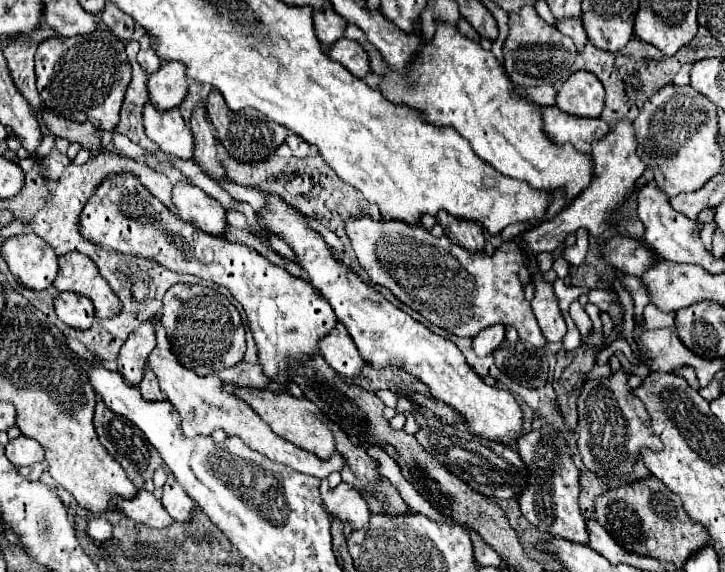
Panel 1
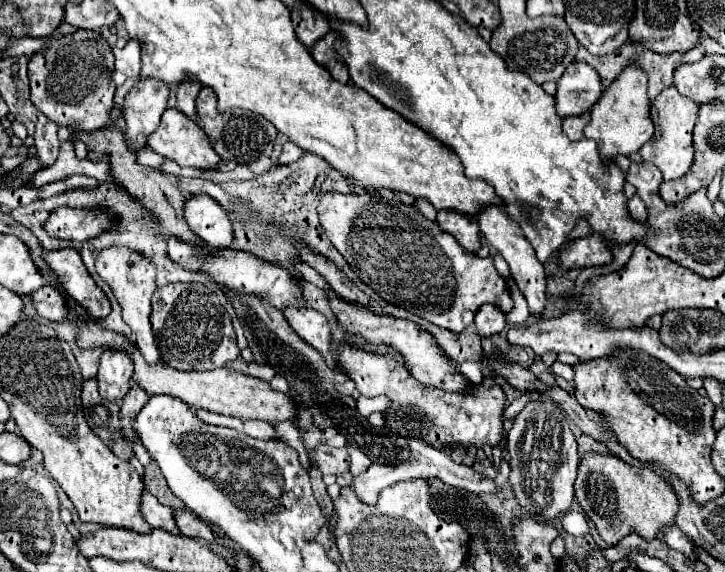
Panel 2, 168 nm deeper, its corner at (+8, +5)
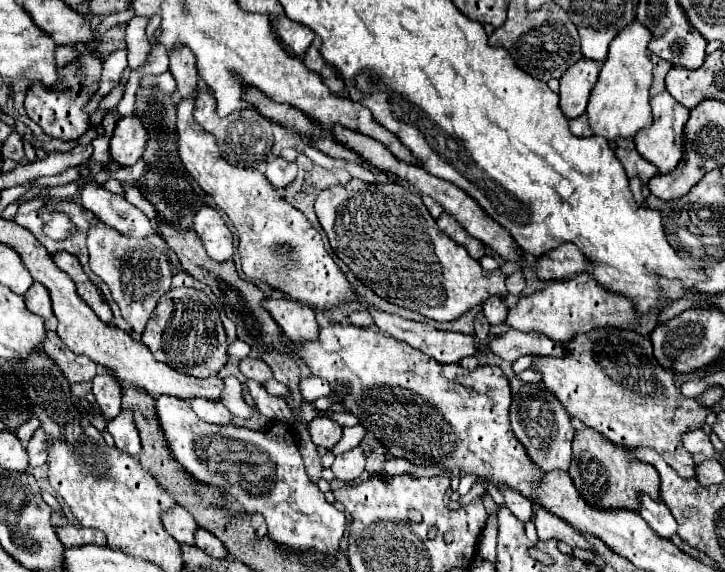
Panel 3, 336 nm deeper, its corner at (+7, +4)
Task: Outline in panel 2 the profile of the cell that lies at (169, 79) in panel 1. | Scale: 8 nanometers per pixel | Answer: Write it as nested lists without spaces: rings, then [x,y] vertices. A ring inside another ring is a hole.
[[[141,79],[127,93],[123,103],[125,143],[137,153],[147,145],[147,137],[159,127],[161,115],[167,109],[169,87],[159,79]]]

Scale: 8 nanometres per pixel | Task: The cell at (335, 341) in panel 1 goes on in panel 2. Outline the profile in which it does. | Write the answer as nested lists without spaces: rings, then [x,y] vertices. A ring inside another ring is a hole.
[[[287,307],[283,309],[283,315],[291,329],[311,347],[315,347],[321,355],[327,355],[331,351],[331,331],[327,319],[311,309],[311,307]]]

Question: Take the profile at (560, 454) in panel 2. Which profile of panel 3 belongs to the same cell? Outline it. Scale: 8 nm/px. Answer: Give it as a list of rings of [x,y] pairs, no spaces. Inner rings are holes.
[[[524,384],[514,396],[510,406],[510,424],[512,432],[520,440],[520,444],[526,448],[526,454],[530,460],[544,472],[562,470],[568,472],[570,458],[572,458],[572,440],[574,440],[574,428],[570,426],[570,416],[560,404],[560,400],[542,384]]]

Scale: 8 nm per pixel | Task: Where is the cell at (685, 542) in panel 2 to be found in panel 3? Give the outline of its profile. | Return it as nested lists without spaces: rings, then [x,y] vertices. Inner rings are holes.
[[[646,494],[640,496],[642,504],[640,504],[640,516],[648,522],[648,526],[664,536],[664,538],[672,538],[676,534],[676,520],[672,516],[672,512],[668,510],[668,506],[664,506],[664,502],[656,502],[652,498],[648,498]]]

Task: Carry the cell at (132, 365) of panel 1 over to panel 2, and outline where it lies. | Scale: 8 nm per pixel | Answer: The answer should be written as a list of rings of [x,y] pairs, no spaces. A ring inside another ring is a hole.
[[[105,349],[97,373],[97,387],[101,397],[119,403],[131,387],[131,375],[133,375],[133,365],[129,355],[123,351]]]

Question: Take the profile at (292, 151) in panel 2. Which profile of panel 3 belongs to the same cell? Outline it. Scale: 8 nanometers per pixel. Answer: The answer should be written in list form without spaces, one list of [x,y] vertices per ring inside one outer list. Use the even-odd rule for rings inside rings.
[[[276,156],[276,158],[268,158],[268,164],[266,164],[266,172],[264,174],[266,174],[268,182],[276,190],[280,190],[280,188],[284,188],[288,182],[292,182],[296,178],[296,170],[298,170],[296,162],[288,162],[288,160]],[[284,174],[286,174],[288,180],[284,180]]]

